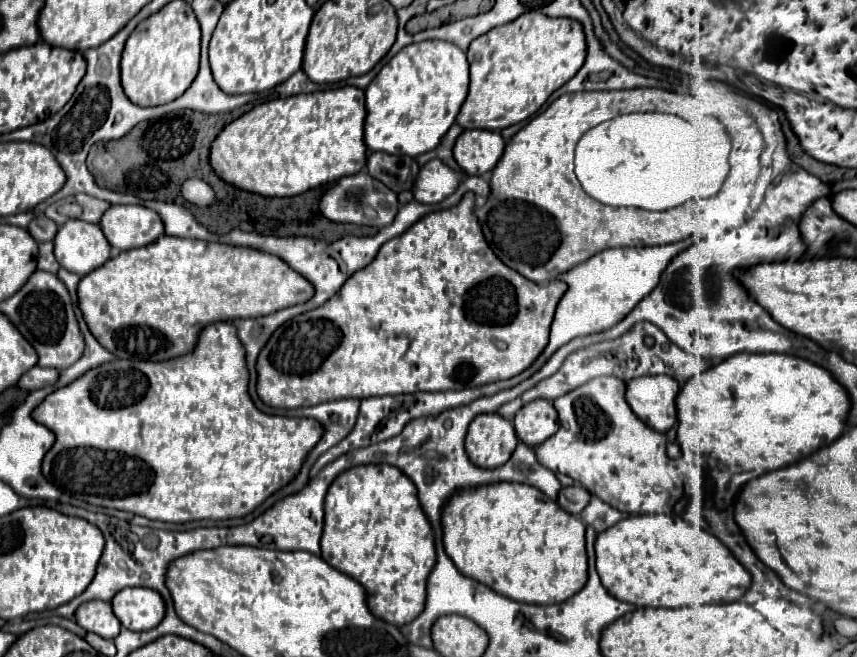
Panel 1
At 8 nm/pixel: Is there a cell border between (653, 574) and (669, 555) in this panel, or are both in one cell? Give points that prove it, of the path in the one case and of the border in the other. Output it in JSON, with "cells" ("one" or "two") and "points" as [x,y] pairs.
{"cells":"one","points":[[652,578],[659,580],[660,562]]}

